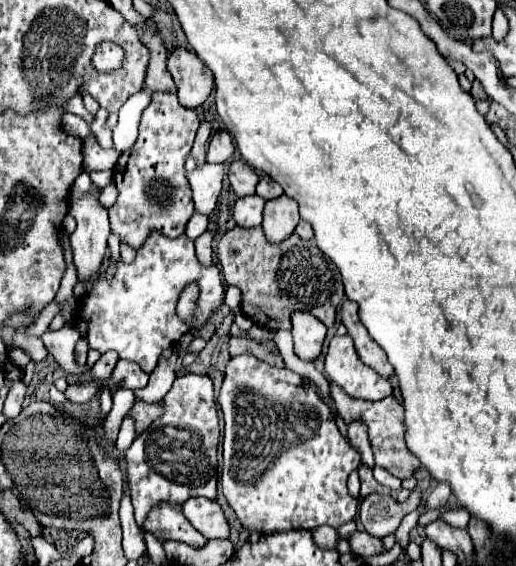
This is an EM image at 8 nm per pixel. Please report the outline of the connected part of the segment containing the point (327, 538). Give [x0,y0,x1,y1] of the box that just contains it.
[312,527,338,549]

